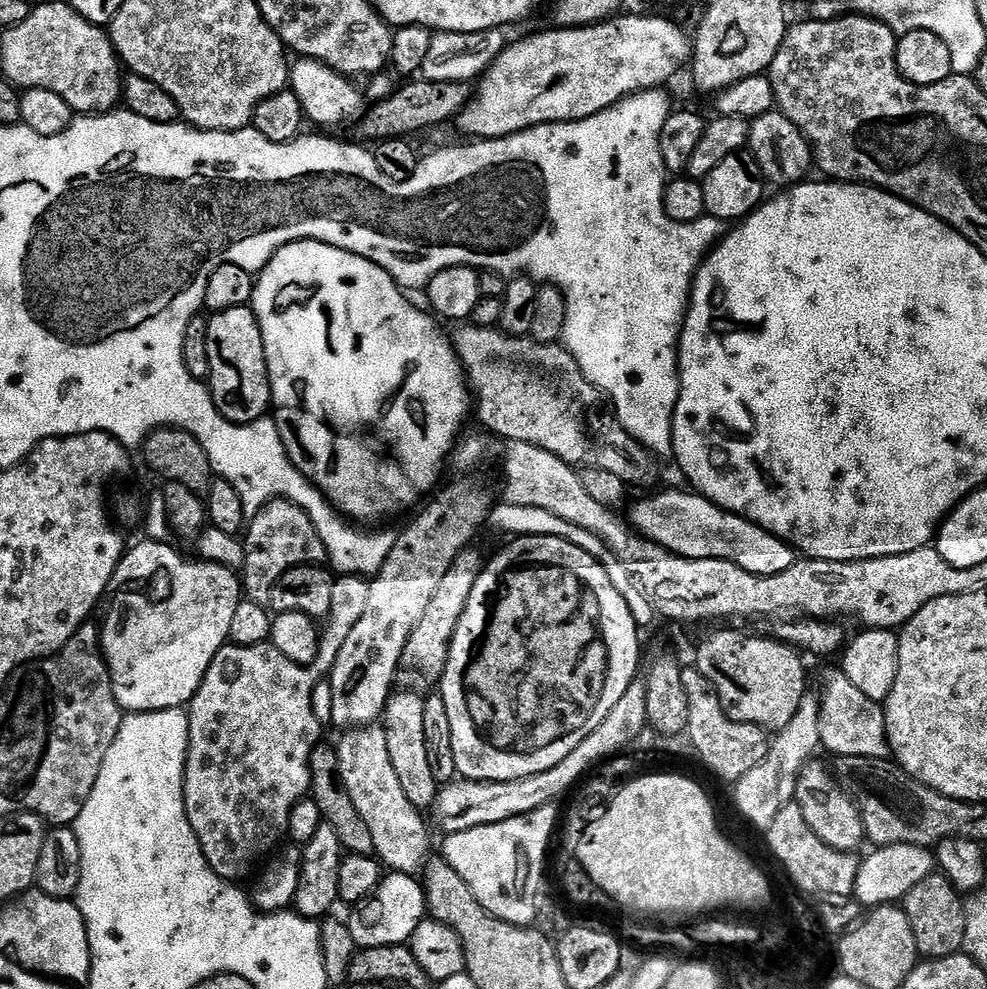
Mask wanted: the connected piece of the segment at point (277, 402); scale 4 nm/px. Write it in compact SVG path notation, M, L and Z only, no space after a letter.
M299 240L282 246L254 280L250 307L260 327L268 367L268 386L272 391L270 408L273 413L276 411L274 419L282 438L282 446L293 466L319 488L337 512L352 522L384 520L395 512L404 512L414 507L420 496L426 495L439 482L444 460L446 464L451 457L468 412L470 416L470 388L453 341L449 337L447 340L436 329L437 321L427 311L419 312L403 295L407 296L400 285L374 262L317 240Z

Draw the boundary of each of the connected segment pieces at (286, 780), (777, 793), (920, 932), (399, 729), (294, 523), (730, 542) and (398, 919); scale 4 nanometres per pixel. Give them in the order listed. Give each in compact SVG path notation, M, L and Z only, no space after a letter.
M337 575L332 614L323 625L320 653L312 665L290 662L290 658L286 658L286 654L278 651L271 642L254 646L229 642L214 654L214 662L210 662L191 704L187 705L188 757L184 767L184 805L206 862L210 862L214 874L222 879L240 882L243 876L251 877L252 864L259 865L269 855L267 852L280 839L285 839L294 806L311 793L312 752L321 743L322 728L322 721L314 714L312 695L317 684L321 683L323 676L320 675L331 673L338 652L346 638L350 638L350 630L354 630L358 618L362 618L366 611L368 595L370 583L365 577Z
M806 694L790 722L771 737L766 758L746 774L746 778L736 781L736 808L760 830L766 830L774 822L782 806L793 803L796 799L796 783L800 771L809 760L817 755L820 743L820 697Z
M933 874L922 878L905 894L902 907L910 918L910 926L914 930L914 942L917 953L924 960L941 960L947 956L955 956L964 947L964 931L966 930L966 904L961 893L943 874Z
M393 691L388 698L388 704L384 707L382 727L386 734L386 747L390 750L390 762L394 766L395 773L398 774L402 794L410 798L415 808L428 810L436 800L438 781L430 766L426 746L426 728L422 726L424 701L425 697L419 696L416 692Z
M271 500L269 504L263 504L247 521L243 540L242 592L255 604L267 605L271 601L272 587L278 582L278 578L282 578L282 574L286 574L286 570L307 564L320 566L328 559L322 538L318 538L318 530L314 530L308 515L288 500Z
M687 491L660 492L657 496L648 494L637 499L633 503L631 527L668 552L691 560L718 558L734 562L734 566L742 566L742 570L750 570L750 574L759 576L782 574L782 570L790 570L790 566L796 563L797 553L786 541L733 512L725 512L695 491Z
M388 872L371 894L355 909L346 923L357 949L408 944L420 921L425 919L424 885L416 876Z

